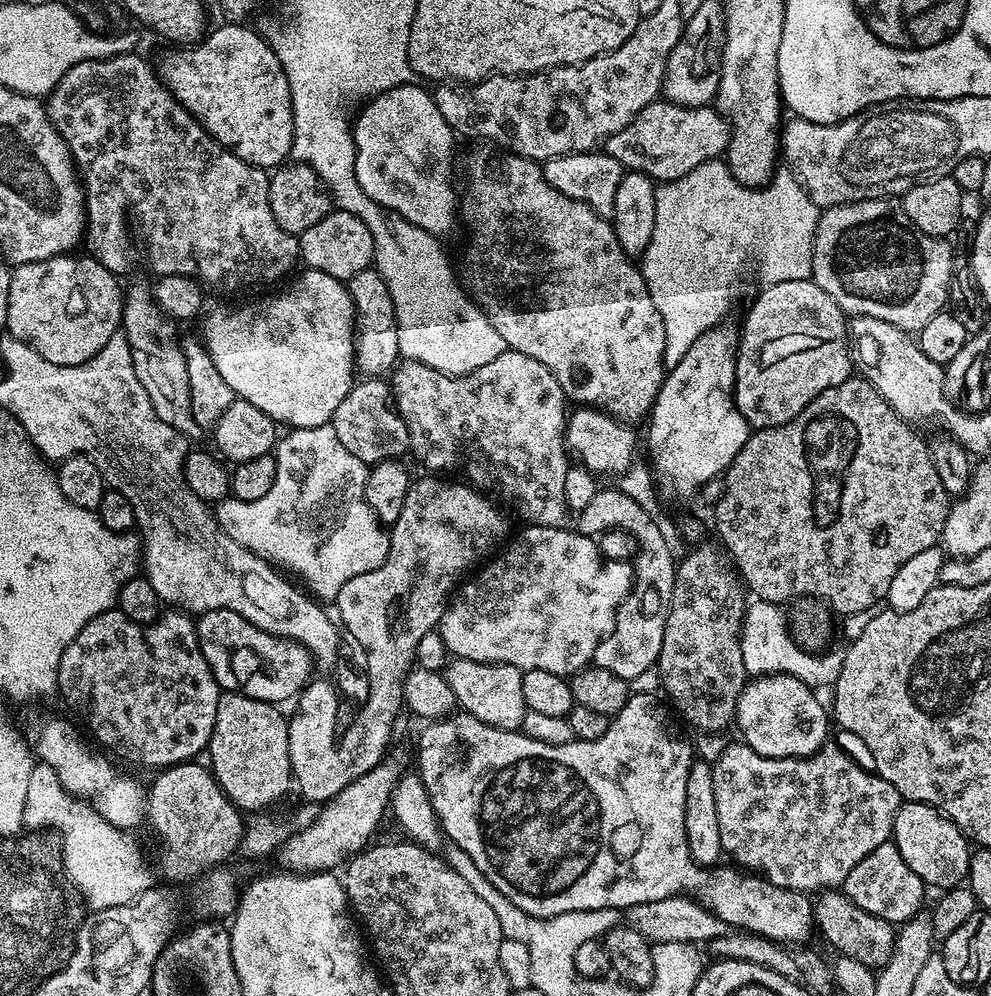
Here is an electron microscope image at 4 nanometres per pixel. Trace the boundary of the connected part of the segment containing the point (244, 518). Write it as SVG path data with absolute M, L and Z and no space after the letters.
M331 423L313 428L293 428L287 434L289 436L279 437L274 449L276 477L270 491L258 498L258 502L225 498L215 505L214 515L220 529L234 538L234 542L275 565L284 563L289 573L297 572L308 583L307 591L317 601L332 602L350 578L358 578L358 574L382 566L388 556L389 533L364 500L369 465L354 458L354 454L338 442L338 434L334 434Z

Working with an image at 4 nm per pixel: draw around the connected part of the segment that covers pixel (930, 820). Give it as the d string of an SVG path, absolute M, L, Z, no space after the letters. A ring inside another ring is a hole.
M915 802L901 803L896 811L892 827L891 843L898 846L898 854L922 878L926 886L932 884L939 890L947 890L963 885L968 874L970 859L970 841L950 818L946 818L937 808Z

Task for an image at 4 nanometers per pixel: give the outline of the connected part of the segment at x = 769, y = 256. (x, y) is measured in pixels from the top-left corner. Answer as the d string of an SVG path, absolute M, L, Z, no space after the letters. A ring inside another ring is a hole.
M717 158L702 162L682 178L661 183L656 190L654 234L642 257L642 271L650 298L654 298L658 314L662 314L662 326L666 326L665 365L668 368L678 366L690 346L694 346L706 330L725 323L727 316L724 315L731 310L740 279L747 274L751 264L756 267L756 276L764 286L810 280L814 234L820 214L821 209L809 198L804 185L791 170L777 171L763 186L749 186L734 175L723 159Z

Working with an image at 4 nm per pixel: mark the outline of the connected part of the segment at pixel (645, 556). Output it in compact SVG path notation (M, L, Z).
M612 486L604 490L597 490L590 506L578 513L575 531L583 536L599 537L608 528L621 528L636 539L637 554L634 561L634 579L632 590L620 603L616 615L616 625L612 633L600 643L598 650L594 650L592 664L602 670L610 670L610 674L618 674L618 678L635 682L639 676L657 667L662 650L664 627L668 617L668 606L674 594L674 578L676 577L677 557L672 557L673 545L662 538L662 530L654 526L654 518L634 502L619 487Z

